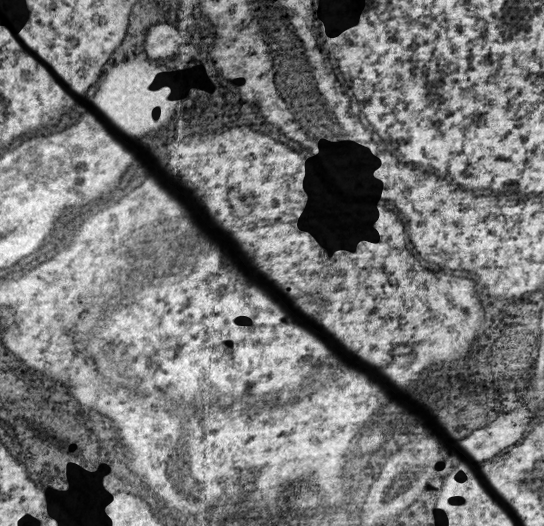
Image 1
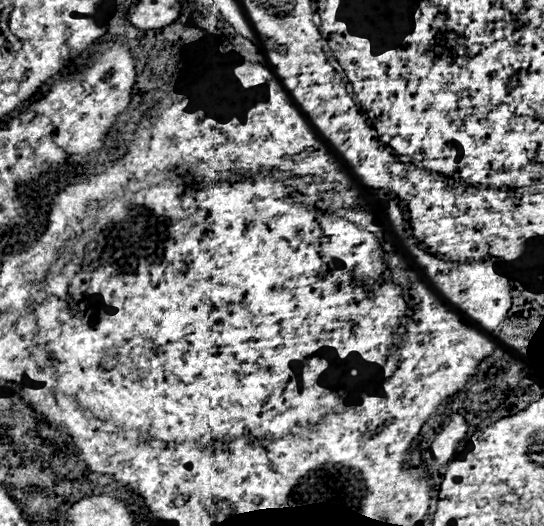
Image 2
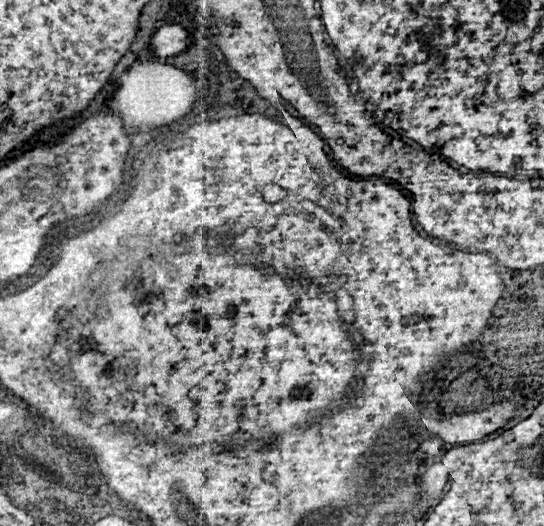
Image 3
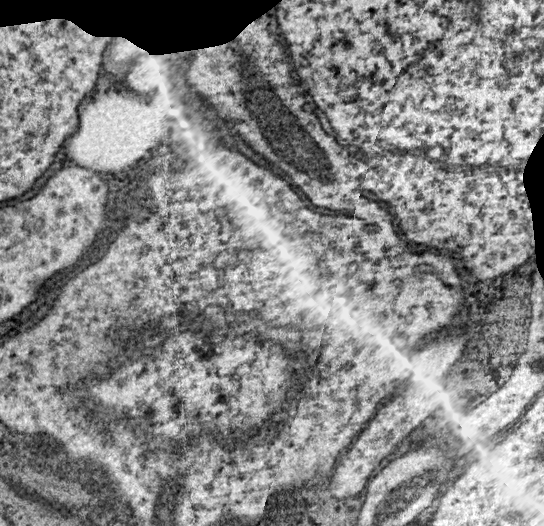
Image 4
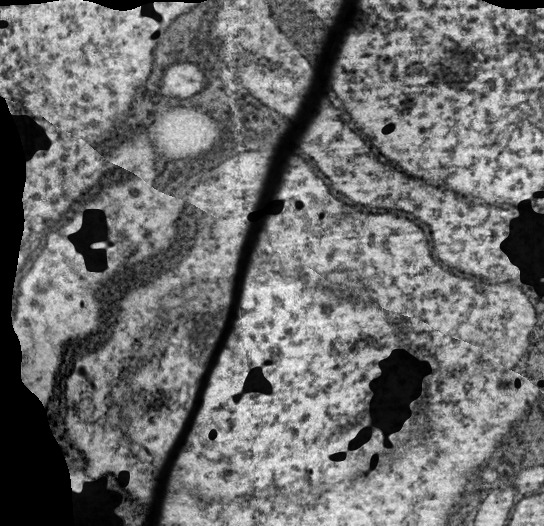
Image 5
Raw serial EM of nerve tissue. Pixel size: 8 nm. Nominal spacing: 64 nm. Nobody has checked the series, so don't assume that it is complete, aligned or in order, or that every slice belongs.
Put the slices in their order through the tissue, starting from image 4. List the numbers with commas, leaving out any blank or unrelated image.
4, 1, 3, 5, 2

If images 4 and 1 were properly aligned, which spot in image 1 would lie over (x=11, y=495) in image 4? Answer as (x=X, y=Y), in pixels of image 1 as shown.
(x=28, y=426)

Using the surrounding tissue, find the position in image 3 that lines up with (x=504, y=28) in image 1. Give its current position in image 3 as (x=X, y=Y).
(x=505, y=10)

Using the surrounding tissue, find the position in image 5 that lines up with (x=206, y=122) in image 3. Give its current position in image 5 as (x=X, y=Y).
(x=244, y=161)

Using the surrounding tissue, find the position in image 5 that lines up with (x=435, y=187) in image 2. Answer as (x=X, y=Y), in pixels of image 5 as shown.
(x=458, y=210)

